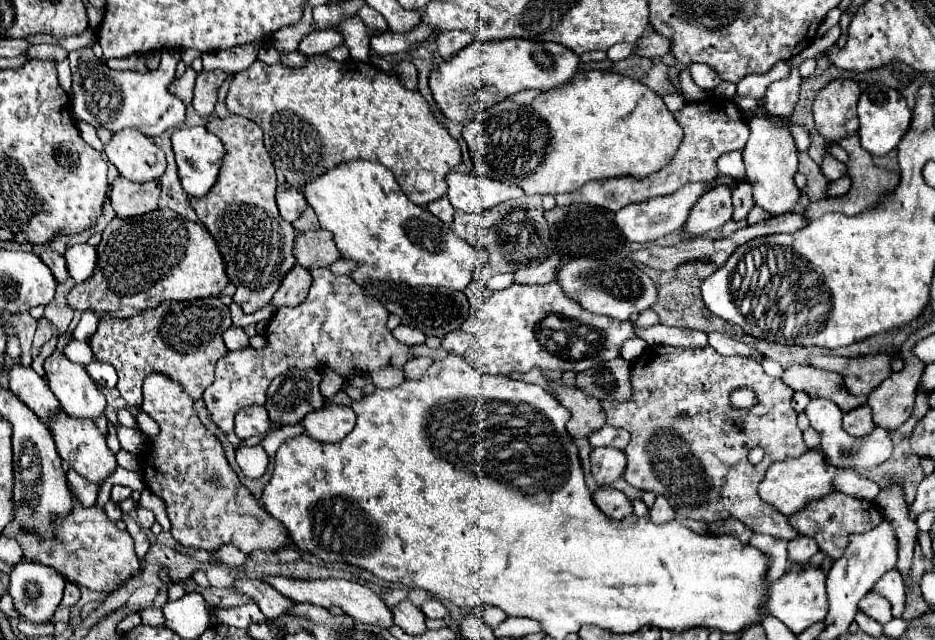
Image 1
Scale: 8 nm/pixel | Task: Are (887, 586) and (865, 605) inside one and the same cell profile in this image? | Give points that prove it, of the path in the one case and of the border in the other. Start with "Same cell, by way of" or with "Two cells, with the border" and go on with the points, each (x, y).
Two cells, with the border (871, 591), (878, 593), (883, 597), (886, 597), (890, 601), (890, 604), (892, 605), (892, 614), (894, 618)

